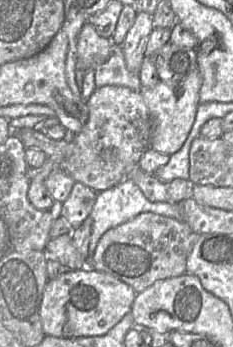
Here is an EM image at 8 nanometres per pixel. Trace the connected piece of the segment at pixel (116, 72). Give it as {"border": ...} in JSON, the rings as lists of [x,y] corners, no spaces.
{"border":[[[120,45],[113,46],[112,53],[106,62],[95,69],[95,87],[107,85],[123,86],[132,90],[140,90],[142,87],[139,74],[127,69]]]}

